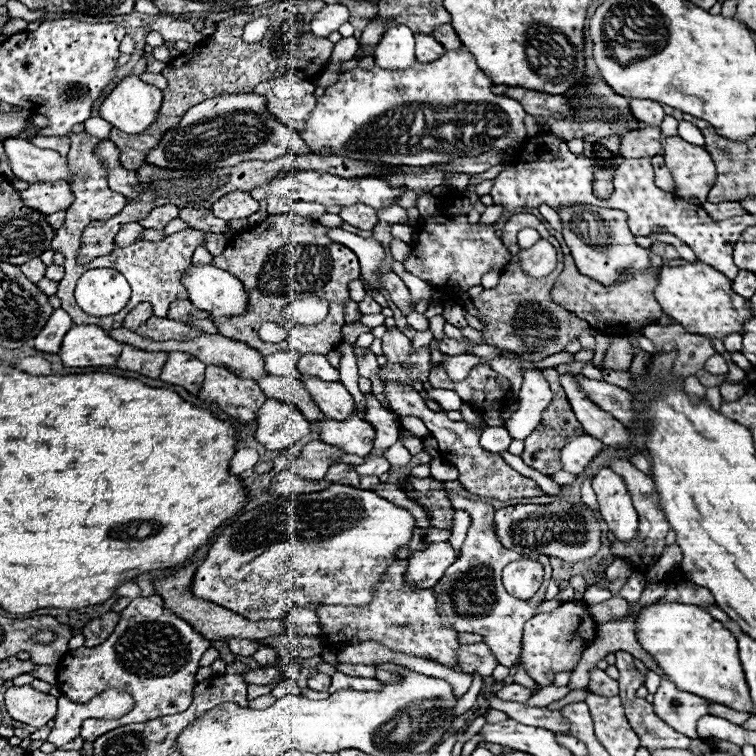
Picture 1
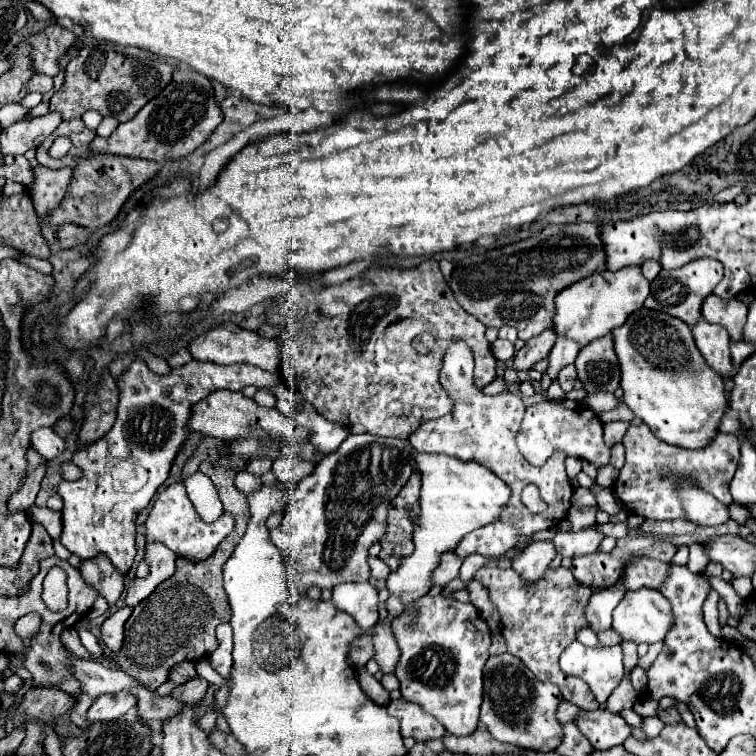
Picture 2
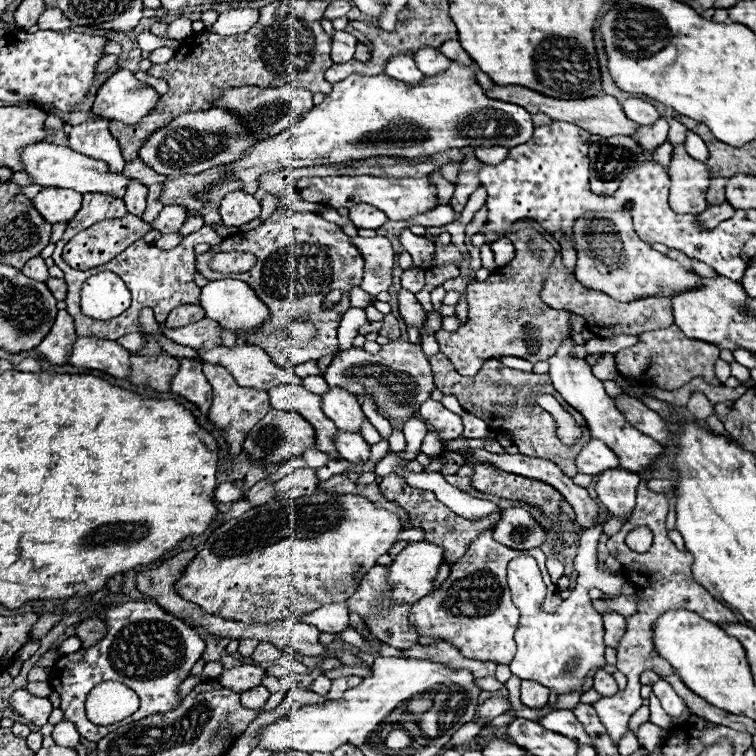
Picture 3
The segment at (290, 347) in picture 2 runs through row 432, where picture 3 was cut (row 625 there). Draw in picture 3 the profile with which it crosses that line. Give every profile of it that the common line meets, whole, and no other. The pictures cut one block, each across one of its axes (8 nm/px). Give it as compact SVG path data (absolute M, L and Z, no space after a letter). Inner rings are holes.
M374 566L374 568L364 576L364 580L362 580L358 592L356 592L352 598L346 600L348 610L360 614L360 616L368 622L370 632L372 632L378 640L382 640L382 642L386 642L386 644L390 644L390 646L394 646L394 648L400 648L400 650L412 648L412 644L416 644L416 640L418 640L418 632L416 632L416 630L412 628L412 624L408 622L410 606L408 606L408 604L394 604L394 606L392 606L388 600L382 598L382 594L390 590L388 584L386 584L386 574L388 574L388 566Z

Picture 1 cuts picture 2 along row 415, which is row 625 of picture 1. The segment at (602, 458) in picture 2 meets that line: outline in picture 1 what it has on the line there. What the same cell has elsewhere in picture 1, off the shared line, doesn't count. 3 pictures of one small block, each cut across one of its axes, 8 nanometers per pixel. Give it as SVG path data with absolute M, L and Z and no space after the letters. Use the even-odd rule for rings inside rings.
M574 596L570 602L558 606L556 610L536 614L526 622L524 638L522 638L522 654L520 654L518 664L522 664L526 668L526 672L530 672L534 682L538 682L540 686L548 686L548 684L552 684L552 680L558 672L570 670L578 664L582 650L596 636L594 628L596 628L596 624L590 618L585 600Z

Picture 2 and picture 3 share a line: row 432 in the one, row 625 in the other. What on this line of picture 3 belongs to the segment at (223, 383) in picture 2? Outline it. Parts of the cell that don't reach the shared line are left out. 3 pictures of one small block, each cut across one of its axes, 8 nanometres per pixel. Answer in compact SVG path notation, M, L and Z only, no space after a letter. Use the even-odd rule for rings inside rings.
M126 602L122 606L94 612L92 616L102 618L108 624L108 634L98 644L90 648L80 648L76 654L60 656L52 666L48 684L54 692L62 696L64 720L72 722L80 736L92 742L98 742L108 732L114 732L116 726L96 726L90 724L84 716L86 694L100 684L100 680L120 680L128 684L140 696L140 708L128 720L136 722L144 716L156 712L168 712L180 706L178 686L188 678L190 668L204 652L204 640L200 634L190 628L186 622L164 612L158 604L150 602ZM344 602L326 604L310 614L304 614L300 620L310 626L316 626L320 632L340 634L342 630L348 628L348 608Z

